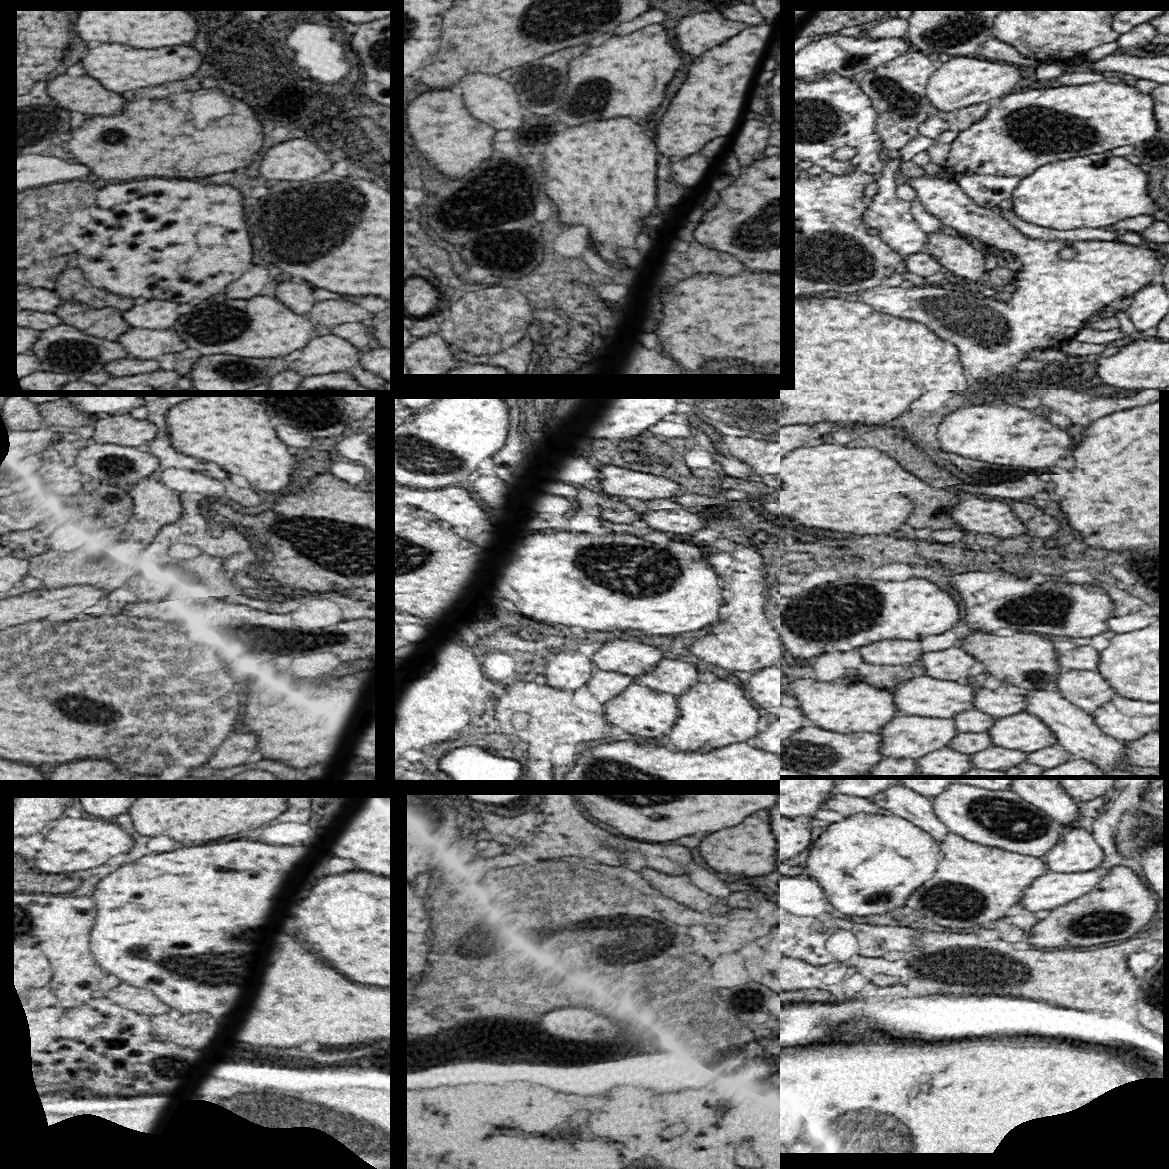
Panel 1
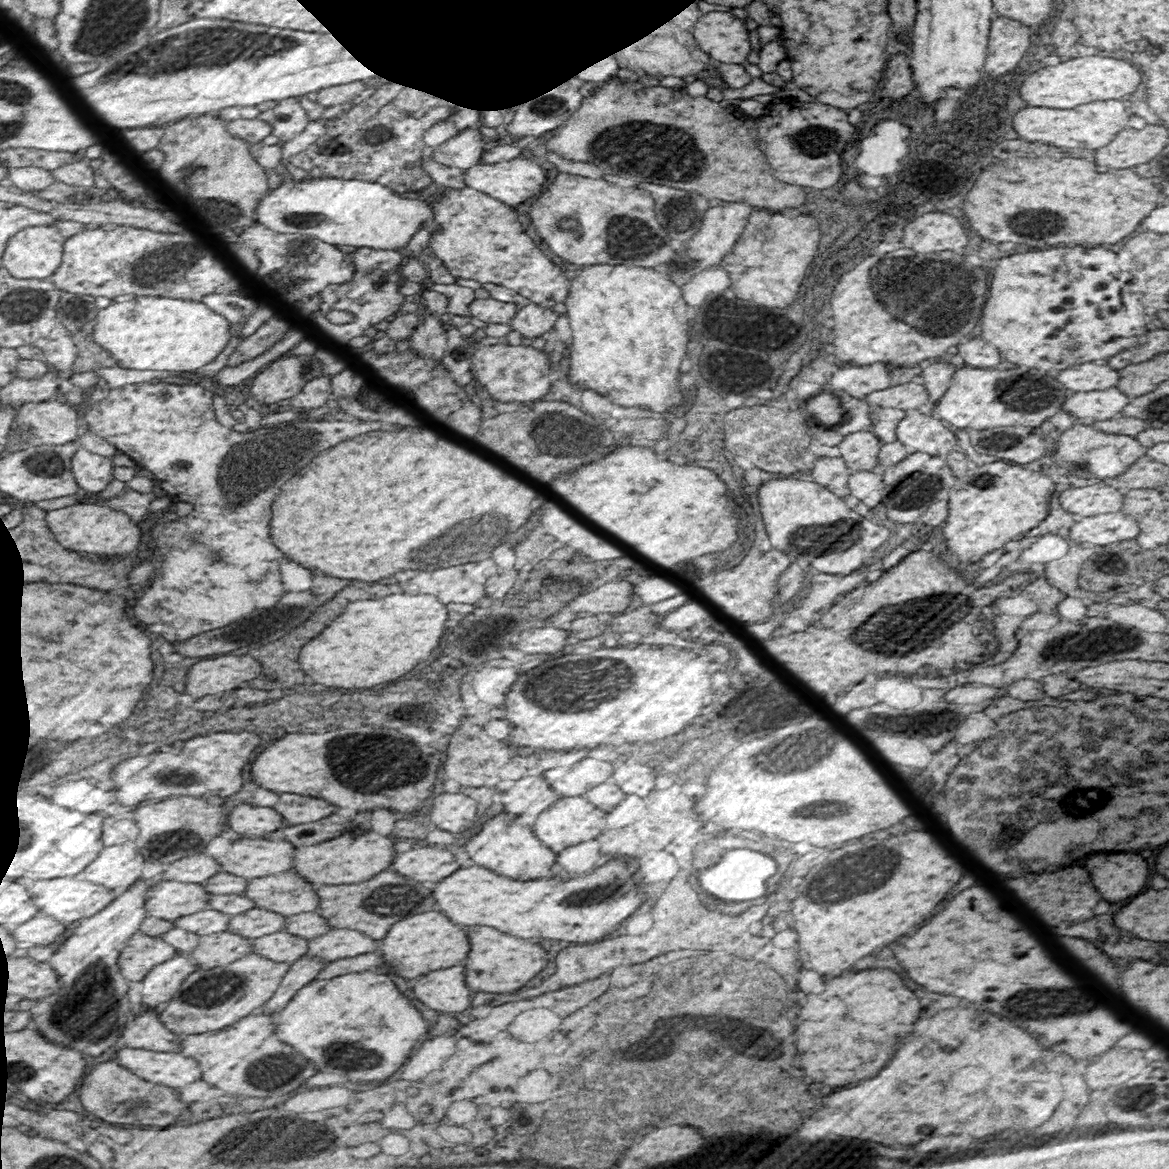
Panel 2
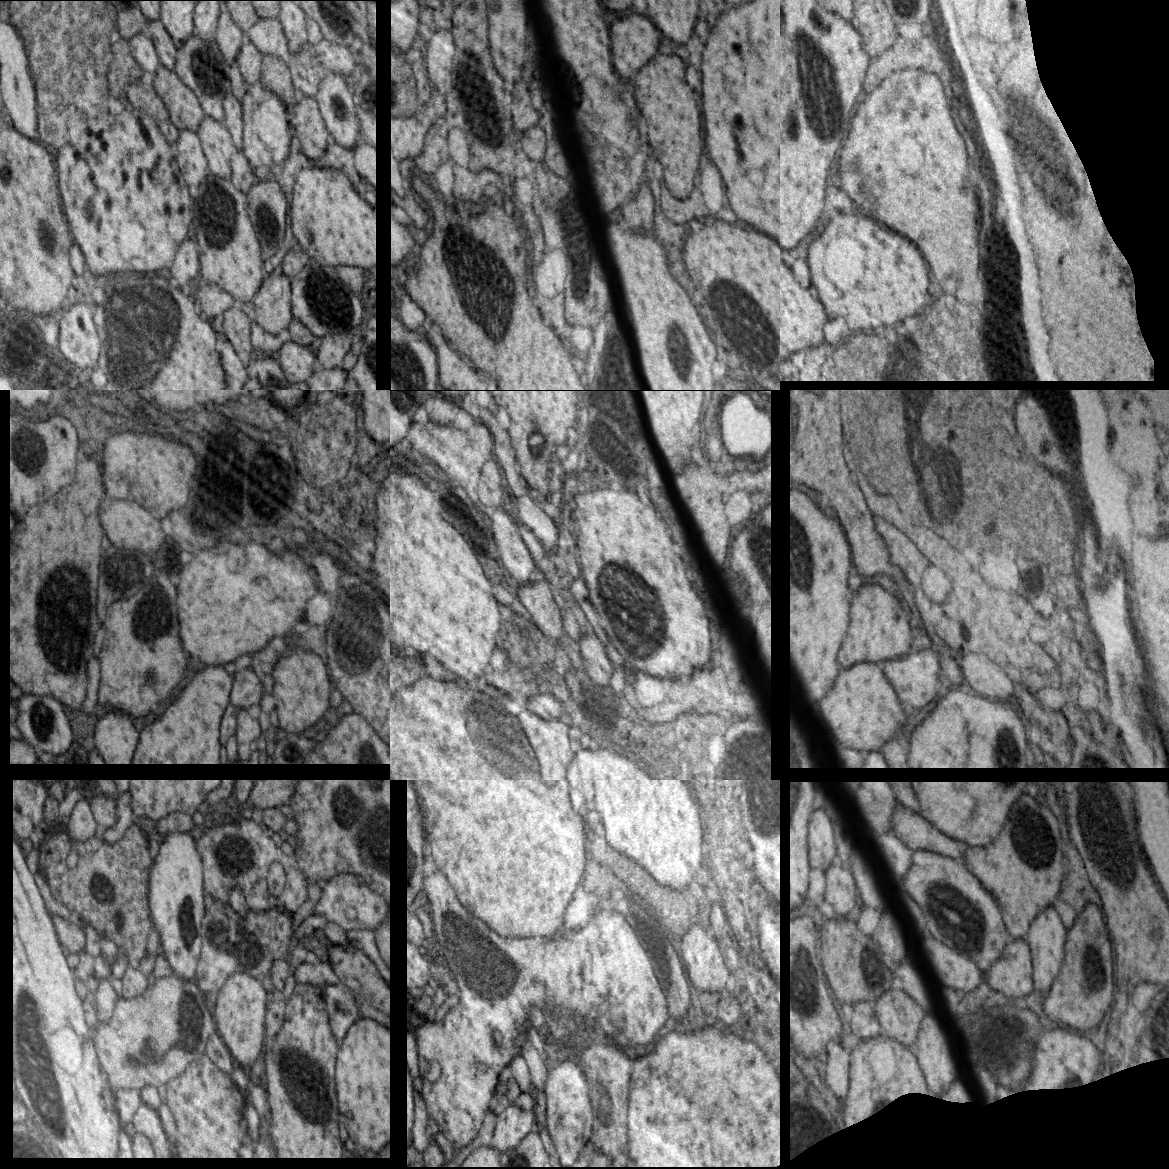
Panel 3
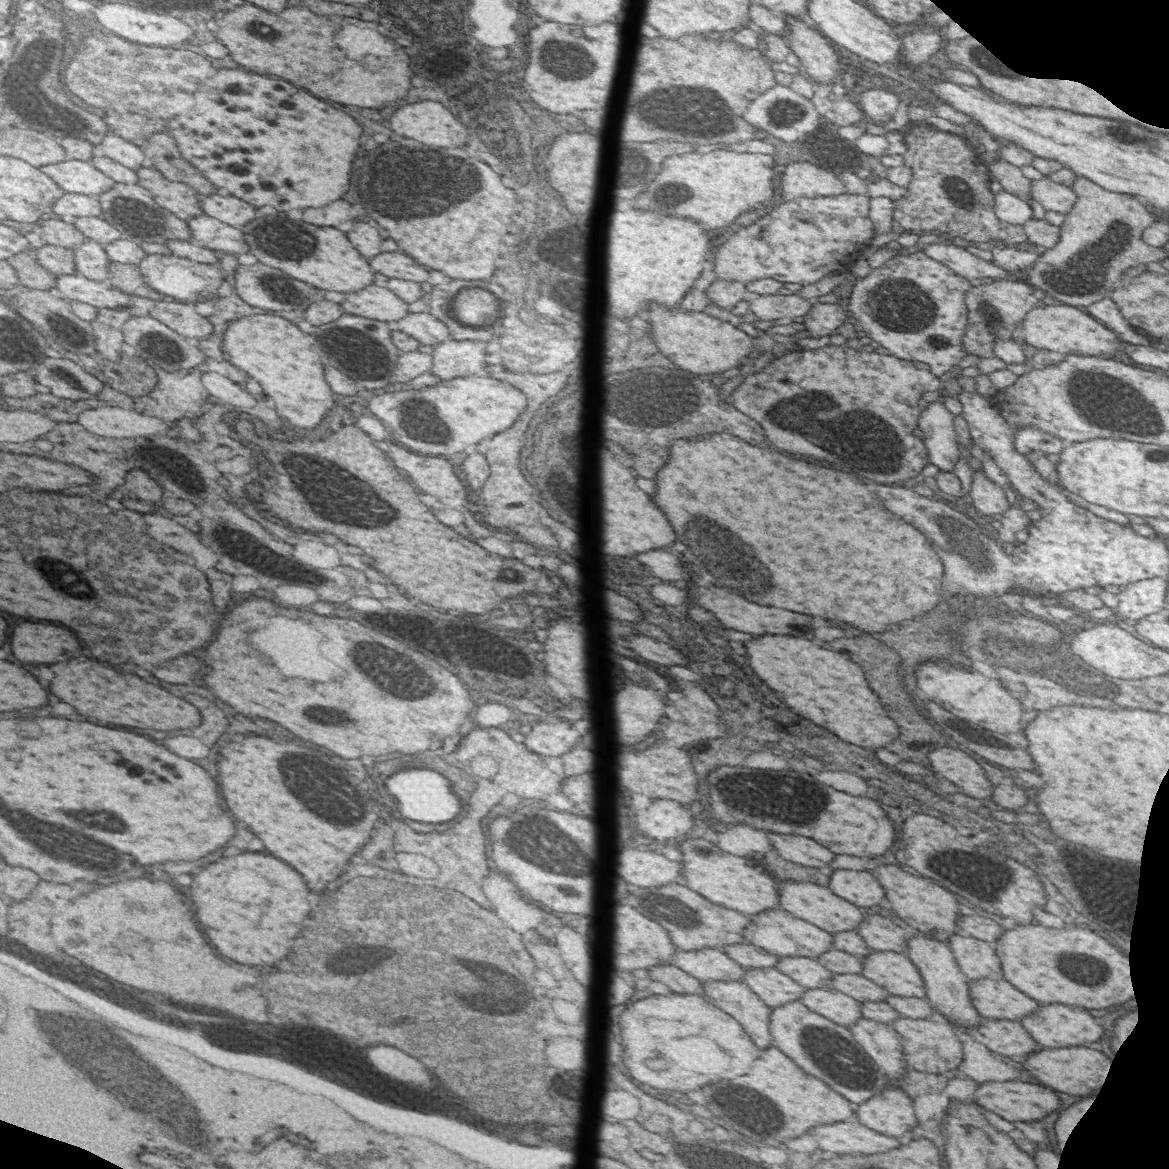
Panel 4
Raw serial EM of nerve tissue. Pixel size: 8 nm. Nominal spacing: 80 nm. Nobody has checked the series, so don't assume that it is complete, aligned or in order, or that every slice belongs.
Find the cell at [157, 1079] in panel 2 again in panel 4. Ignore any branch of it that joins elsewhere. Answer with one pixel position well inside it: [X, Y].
[850, 1137]

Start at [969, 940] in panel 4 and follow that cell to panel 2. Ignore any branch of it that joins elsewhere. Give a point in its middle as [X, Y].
[118, 867]

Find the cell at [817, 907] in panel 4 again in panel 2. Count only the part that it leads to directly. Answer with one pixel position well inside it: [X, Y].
[250, 858]

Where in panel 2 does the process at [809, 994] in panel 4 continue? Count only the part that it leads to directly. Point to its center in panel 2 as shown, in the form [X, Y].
[217, 950]

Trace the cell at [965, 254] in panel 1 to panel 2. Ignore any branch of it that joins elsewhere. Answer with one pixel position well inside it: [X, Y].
[279, 382]

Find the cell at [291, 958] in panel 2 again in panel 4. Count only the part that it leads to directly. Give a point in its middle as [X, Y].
[771, 986]

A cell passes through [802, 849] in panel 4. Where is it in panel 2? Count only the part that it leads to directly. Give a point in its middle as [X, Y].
[295, 810]

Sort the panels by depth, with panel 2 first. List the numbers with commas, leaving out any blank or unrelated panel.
2, 3, 1, 4

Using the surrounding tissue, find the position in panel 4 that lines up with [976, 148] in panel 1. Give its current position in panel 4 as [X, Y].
[1043, 396]

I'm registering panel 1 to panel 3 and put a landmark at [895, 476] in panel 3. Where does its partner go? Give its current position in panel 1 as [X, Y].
[605, 902]

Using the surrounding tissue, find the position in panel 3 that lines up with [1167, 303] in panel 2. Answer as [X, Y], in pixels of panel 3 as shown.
[104, 93]

